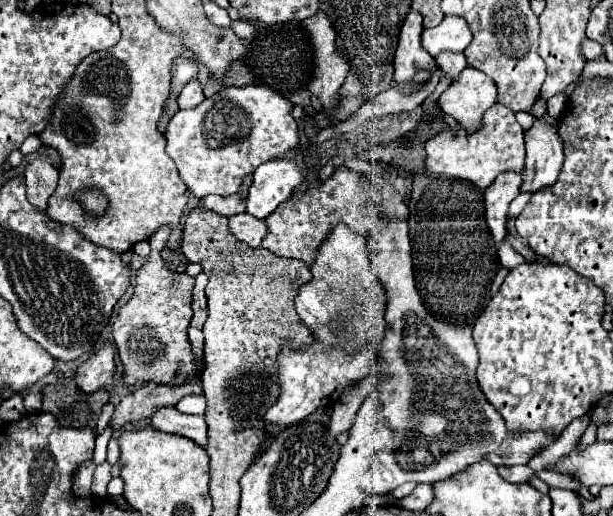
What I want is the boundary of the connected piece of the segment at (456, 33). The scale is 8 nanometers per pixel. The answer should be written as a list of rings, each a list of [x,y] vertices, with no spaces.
[[[446,16],[440,26],[422,32],[422,48],[434,58],[442,52],[464,52],[470,42],[472,32],[466,20],[460,20],[458,16]]]

